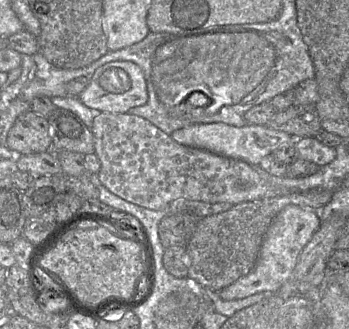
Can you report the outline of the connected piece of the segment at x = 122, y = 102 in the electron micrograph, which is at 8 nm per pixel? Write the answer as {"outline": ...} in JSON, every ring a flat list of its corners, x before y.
{"outline":[[112,61,99,67,91,76,79,100,94,111,127,113,131,108,148,101,148,90,142,69,132,61]]}

